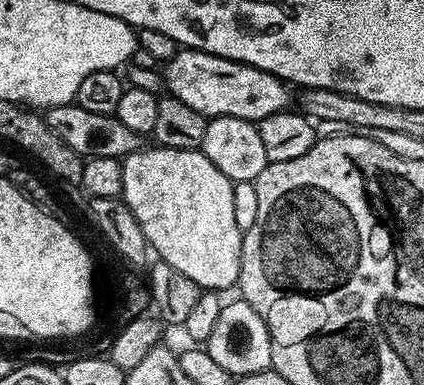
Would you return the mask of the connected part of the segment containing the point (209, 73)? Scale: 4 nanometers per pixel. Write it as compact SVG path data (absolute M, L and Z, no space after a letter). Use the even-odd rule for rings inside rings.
M180 49L175 57L165 66L165 84L170 97L189 104L189 108L196 109L208 118L221 116L237 116L241 120L258 123L265 116L273 116L277 112L288 109L287 90L283 79L265 72L261 68L253 68L244 62L234 62L216 54L207 54L204 50Z

